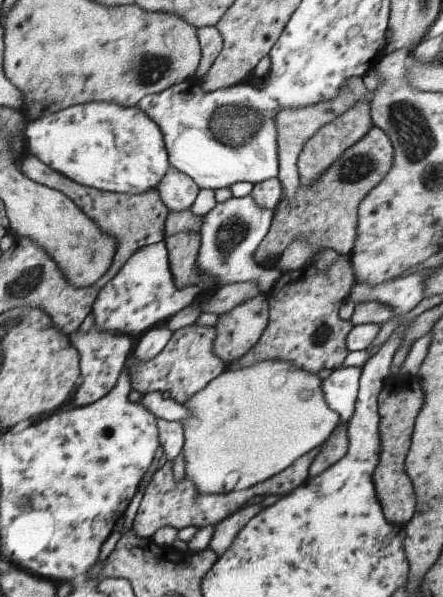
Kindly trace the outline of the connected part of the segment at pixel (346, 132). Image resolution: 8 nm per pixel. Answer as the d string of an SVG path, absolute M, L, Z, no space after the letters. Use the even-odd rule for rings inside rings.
M370 99L359 100L356 104L353 104L344 114L341 114L335 120L321 126L318 132L307 140L304 145L303 151L300 152L298 160L298 172L300 174L300 184L309 187L319 175L323 174L325 169L329 168L329 165L333 161L337 161L345 151L351 146L359 143L371 130L374 124L370 116Z

